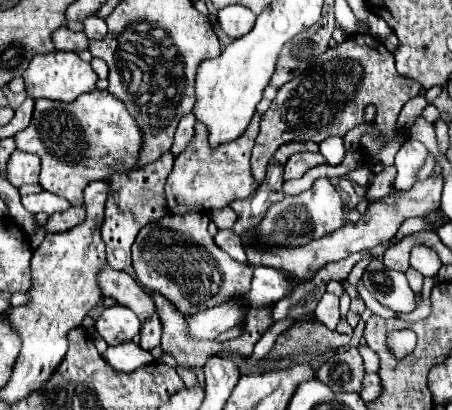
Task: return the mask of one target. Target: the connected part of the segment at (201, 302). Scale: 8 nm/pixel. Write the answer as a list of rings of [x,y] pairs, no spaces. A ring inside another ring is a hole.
[[[192,211],[188,215],[164,215],[140,229],[132,245],[132,267],[136,279],[150,291],[164,295],[186,317],[196,311],[224,303],[238,291],[248,291],[252,267],[240,267],[230,255],[216,247],[208,233],[208,215]]]

